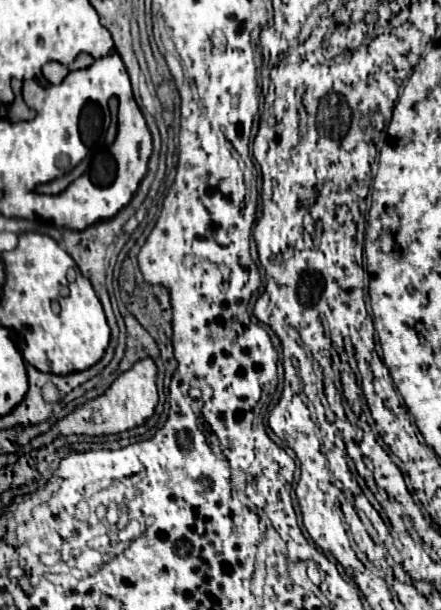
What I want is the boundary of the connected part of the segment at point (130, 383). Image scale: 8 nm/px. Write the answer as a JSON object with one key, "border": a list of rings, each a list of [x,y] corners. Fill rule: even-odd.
{"border":[[[151,357],[137,361],[129,371],[125,371],[123,375],[119,375],[115,379],[115,383],[105,391],[103,397],[93,399],[89,403],[85,403],[83,407],[77,407],[71,415],[67,415],[65,419],[57,421],[51,431],[47,435],[41,435],[35,439],[35,447],[43,447],[49,445],[53,439],[61,437],[61,435],[117,435],[129,429],[135,429],[139,425],[143,425],[147,419],[153,417],[155,407],[159,403],[159,393],[157,393],[157,365]]]}

